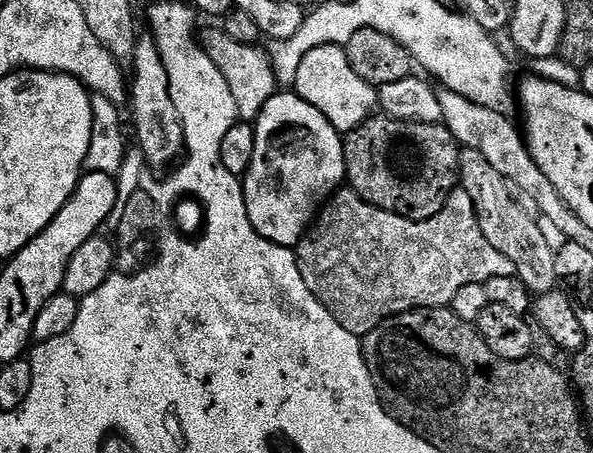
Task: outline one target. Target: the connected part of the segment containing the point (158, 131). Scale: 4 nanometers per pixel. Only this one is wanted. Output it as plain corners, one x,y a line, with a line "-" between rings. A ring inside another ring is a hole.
152,35
138,36
131,58
132,65
134,81
132,77
131,105
133,101
136,144
145,158
146,166
153,168
154,165
157,169
168,170
185,153
185,131
179,111
175,111
175,99
171,99
171,83
167,79
167,67
163,67
163,55
159,55
157,40

